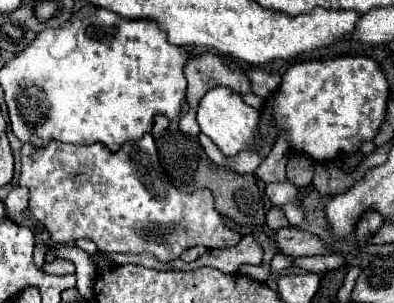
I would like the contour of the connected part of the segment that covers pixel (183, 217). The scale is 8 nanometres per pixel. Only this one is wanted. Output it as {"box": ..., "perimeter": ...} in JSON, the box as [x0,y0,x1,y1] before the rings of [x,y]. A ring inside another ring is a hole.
{"box":[18,133,264,273],"perimeter":[[[148,133],[138,141],[126,141],[116,153],[112,153],[104,143],[94,143],[88,147],[64,145],[60,141],[50,141],[44,147],[24,143],[20,151],[20,159],[22,159],[22,169],[20,169],[18,181],[22,187],[30,191],[32,217],[38,221],[40,227],[44,227],[52,243],[72,245],[78,239],[94,241],[98,247],[98,251],[91,255],[94,264],[100,259],[108,259],[117,265],[131,263],[161,271],[171,269],[190,271],[208,266],[222,269],[224,273],[234,273],[244,263],[250,263],[250,265],[262,263],[262,257],[264,257],[262,245],[256,241],[254,235],[242,237],[240,233],[232,231],[224,223],[222,215],[214,209],[214,199],[208,189],[182,193],[174,185],[170,185],[168,179],[162,179],[162,167],[156,155],[154,139]],[[194,245],[204,245],[206,249],[212,249],[212,251],[208,251],[204,257],[192,263],[182,261],[180,259],[182,251]]]}

